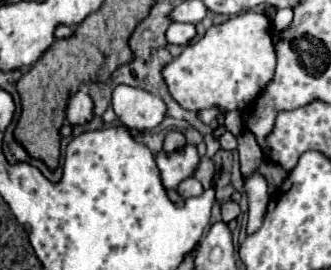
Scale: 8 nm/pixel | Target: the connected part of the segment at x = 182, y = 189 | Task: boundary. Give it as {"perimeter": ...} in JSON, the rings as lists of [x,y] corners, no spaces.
{"perimeter":[[[185,178],[185,180],[177,186],[177,192],[179,192],[181,198],[191,198],[191,196],[201,196],[204,188],[195,178]]]}

